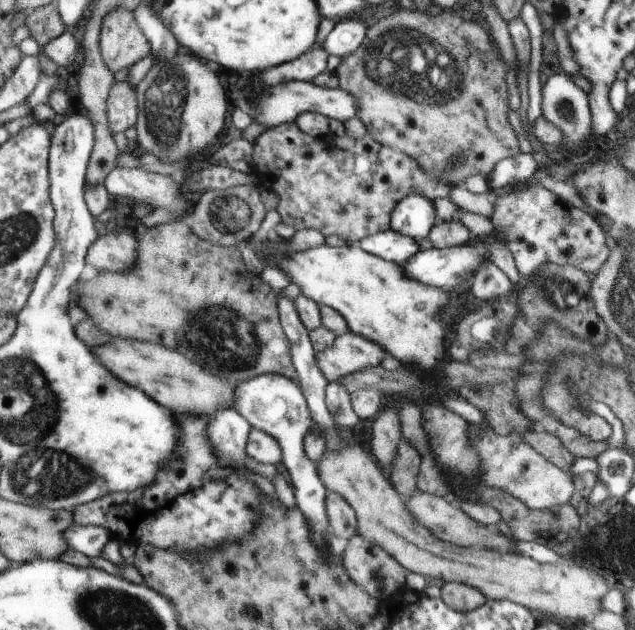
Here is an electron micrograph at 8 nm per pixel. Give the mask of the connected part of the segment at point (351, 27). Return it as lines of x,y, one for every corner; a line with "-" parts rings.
343,19
332,27
320,46
328,53
342,58
345,54
354,53
362,44
368,26
364,20

